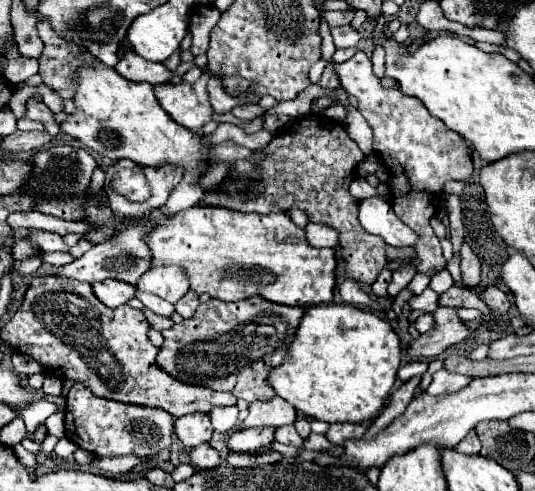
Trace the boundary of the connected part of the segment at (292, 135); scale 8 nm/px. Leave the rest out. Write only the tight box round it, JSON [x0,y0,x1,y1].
[200,115,386,285]

